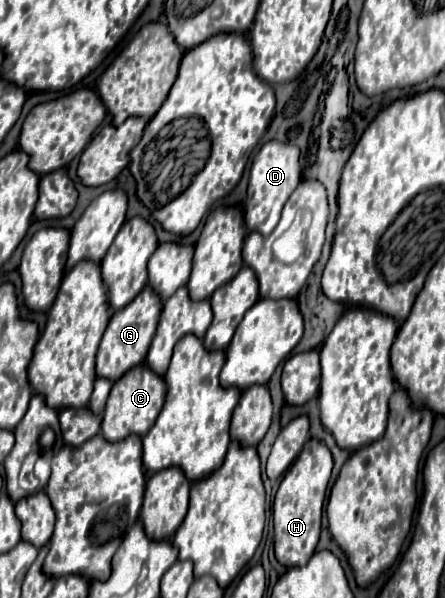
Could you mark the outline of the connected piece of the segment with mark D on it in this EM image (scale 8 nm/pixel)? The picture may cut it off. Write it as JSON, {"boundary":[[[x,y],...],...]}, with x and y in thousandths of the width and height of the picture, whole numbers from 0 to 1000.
{"boundary":[[[629,234],[598,237],[584,247],[584,254],[571,261],[562,278],[562,304],[548,338],[553,381],[562,388],[580,385],[584,391],[602,395],[629,368],[638,334],[647,334],[647,328],[656,324],[656,318],[674,301],[679,301],[679,281],[674,281],[674,251],[665,247],[665,241],[647,241]]]}

